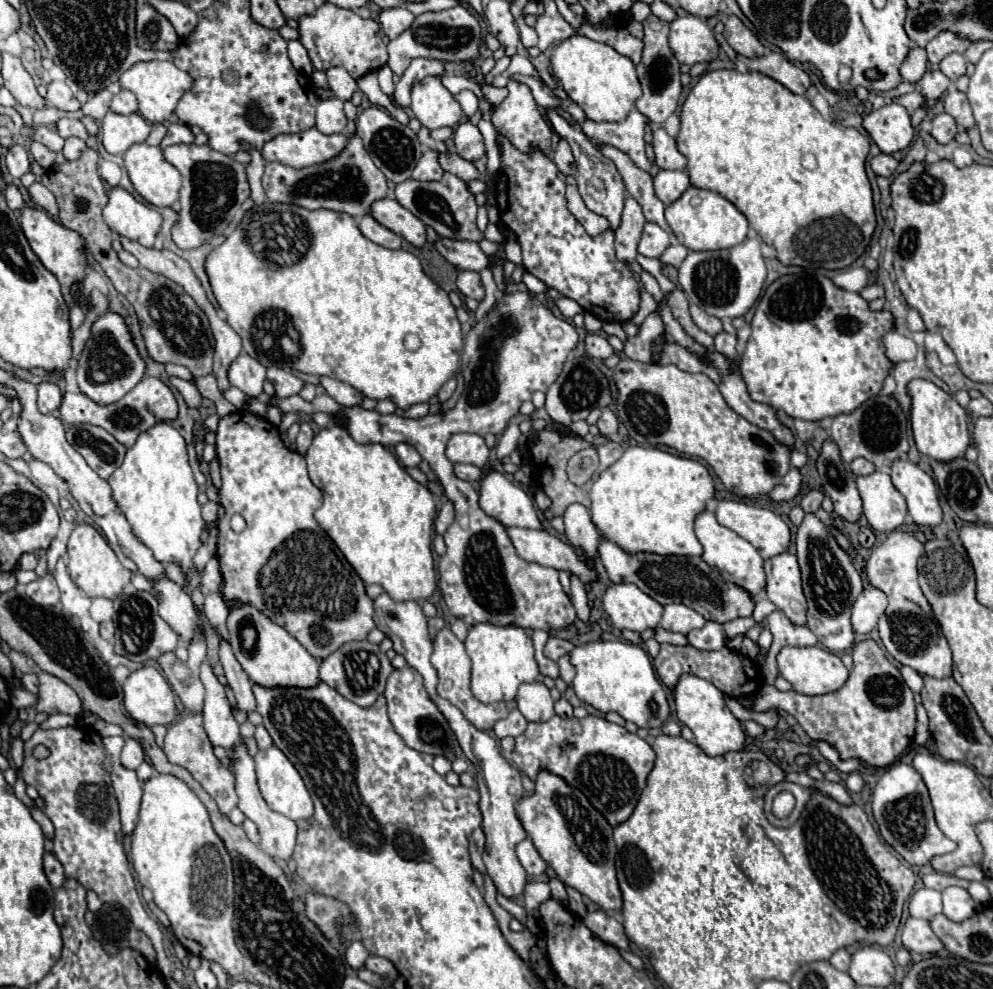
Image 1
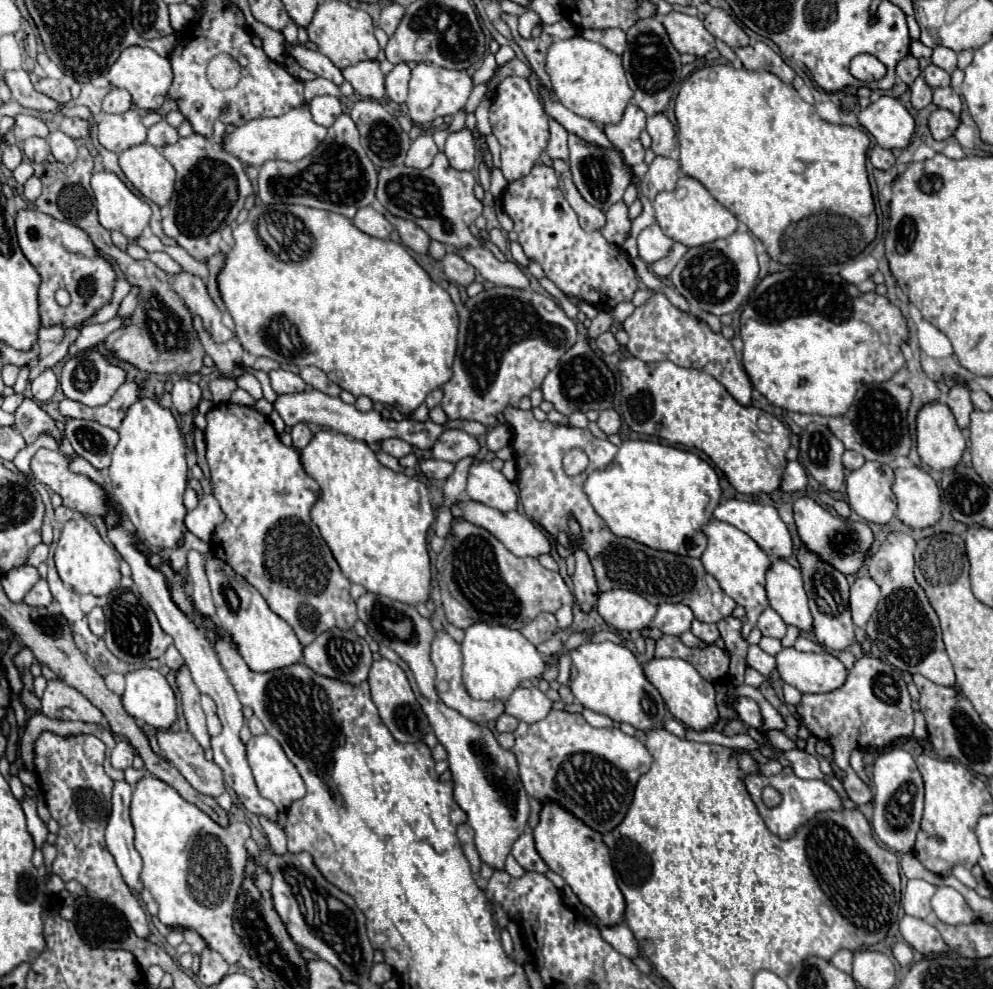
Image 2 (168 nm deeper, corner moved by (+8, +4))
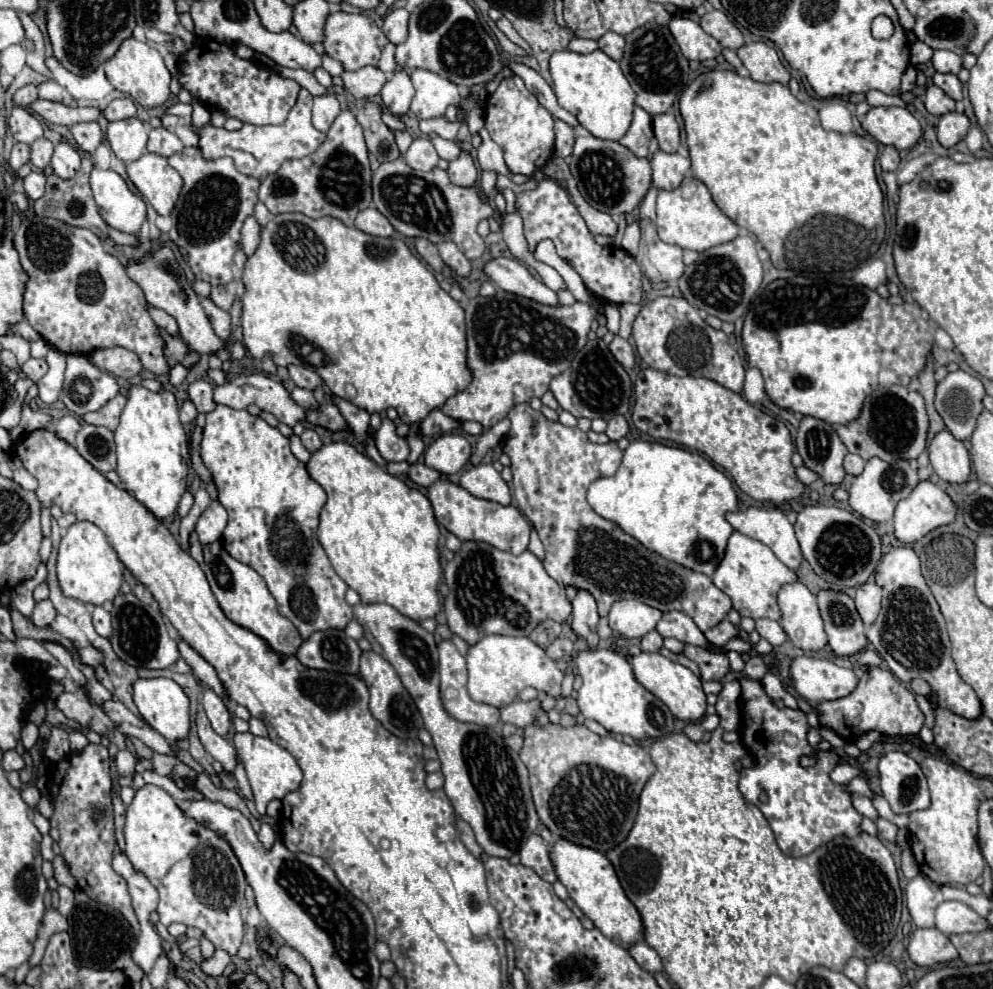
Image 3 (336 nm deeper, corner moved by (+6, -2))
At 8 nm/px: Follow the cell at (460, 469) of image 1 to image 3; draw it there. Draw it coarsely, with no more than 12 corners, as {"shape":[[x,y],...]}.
{"shape":[[414,463],[408,475],[414,483],[430,487],[442,477],[436,469]]}

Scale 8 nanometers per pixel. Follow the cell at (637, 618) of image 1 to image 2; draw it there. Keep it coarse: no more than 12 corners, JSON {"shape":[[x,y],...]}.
{"shape":[[632,591],[600,593],[598,613],[616,631],[650,625],[656,607]]}

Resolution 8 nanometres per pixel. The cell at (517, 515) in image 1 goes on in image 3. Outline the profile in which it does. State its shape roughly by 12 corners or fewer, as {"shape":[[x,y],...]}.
{"shape":[[486,463],[466,469],[460,485],[478,499],[508,507],[506,481]]}

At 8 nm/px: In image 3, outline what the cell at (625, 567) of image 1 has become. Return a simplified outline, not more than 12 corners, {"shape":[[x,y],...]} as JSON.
{"shape":[[528,403],[502,451],[546,573],[600,617],[638,599],[700,631],[732,601],[588,505],[622,451]]}

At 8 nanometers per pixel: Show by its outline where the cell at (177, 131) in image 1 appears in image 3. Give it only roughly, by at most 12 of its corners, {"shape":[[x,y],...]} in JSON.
{"shape":[[164,127],[150,129],[146,149],[170,157],[184,145]]}

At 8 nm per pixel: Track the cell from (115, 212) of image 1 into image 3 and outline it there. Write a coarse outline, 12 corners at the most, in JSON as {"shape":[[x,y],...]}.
{"shape":[[94,169],[90,185],[102,219],[136,235],[146,203],[114,171]]}

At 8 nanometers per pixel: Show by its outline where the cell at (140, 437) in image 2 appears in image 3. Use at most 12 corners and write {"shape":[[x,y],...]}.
{"shape":[[132,387],[118,475],[160,523],[186,491],[174,393]]}

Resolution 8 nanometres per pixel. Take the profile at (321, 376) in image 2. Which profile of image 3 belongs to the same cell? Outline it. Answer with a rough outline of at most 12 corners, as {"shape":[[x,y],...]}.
{"shape":[[290,365],[288,373],[298,387],[322,387],[318,373]]}

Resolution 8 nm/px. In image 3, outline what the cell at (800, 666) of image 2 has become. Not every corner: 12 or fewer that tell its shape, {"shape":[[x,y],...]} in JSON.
{"shape":[[808,655],[792,659],[790,679],[808,703],[846,697],[852,669]]}

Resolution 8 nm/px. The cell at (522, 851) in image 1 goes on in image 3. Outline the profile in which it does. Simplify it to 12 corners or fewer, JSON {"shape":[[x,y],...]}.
{"shape":[[530,835],[520,851],[520,863],[554,883],[548,845]]}

